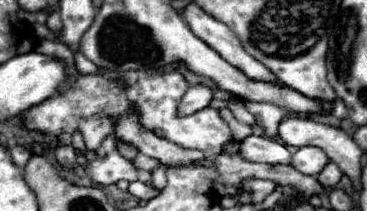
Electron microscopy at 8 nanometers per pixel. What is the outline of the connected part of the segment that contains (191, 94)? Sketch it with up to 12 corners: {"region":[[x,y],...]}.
{"region":[[209,85],[189,87],[179,113],[189,115],[205,109],[213,99]]}

